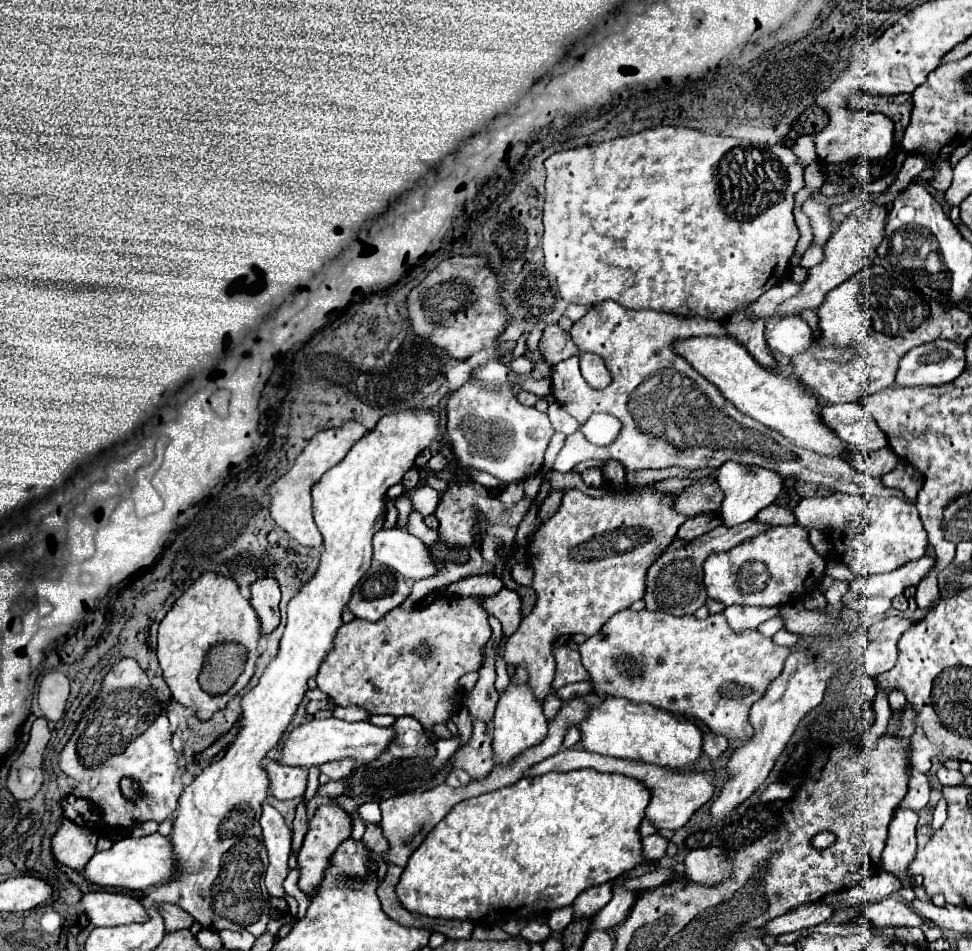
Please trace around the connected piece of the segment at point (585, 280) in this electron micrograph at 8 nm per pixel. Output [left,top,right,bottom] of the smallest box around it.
[544,126,804,320]

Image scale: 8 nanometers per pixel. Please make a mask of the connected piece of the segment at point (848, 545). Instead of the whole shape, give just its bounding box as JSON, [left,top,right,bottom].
[794,494,926,576]

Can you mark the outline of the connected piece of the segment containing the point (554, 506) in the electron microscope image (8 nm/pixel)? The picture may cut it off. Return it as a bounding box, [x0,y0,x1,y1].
[538,490,564,522]

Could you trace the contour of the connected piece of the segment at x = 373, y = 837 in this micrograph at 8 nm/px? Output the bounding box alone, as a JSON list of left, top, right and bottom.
[362,824,388,856]

